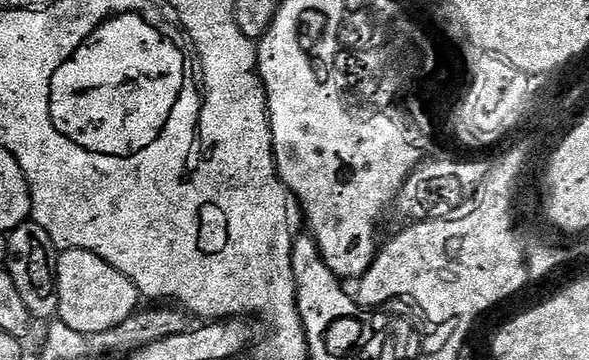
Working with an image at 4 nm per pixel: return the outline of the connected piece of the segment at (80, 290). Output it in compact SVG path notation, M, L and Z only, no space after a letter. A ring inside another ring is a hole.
M83 249L65 250L58 258L57 320L82 333L108 331L124 322L139 308L138 288L104 259Z

